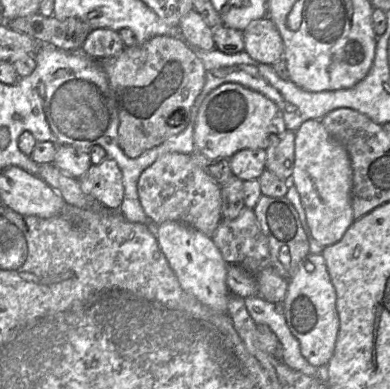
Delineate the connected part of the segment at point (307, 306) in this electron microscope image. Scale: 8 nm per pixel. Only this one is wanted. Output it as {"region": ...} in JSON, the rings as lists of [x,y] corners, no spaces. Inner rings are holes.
{"region":[[[309,253],[288,281],[282,311],[291,333],[299,341],[305,359],[314,367],[328,364],[333,356],[340,320],[336,309],[336,290],[322,254]]]}

